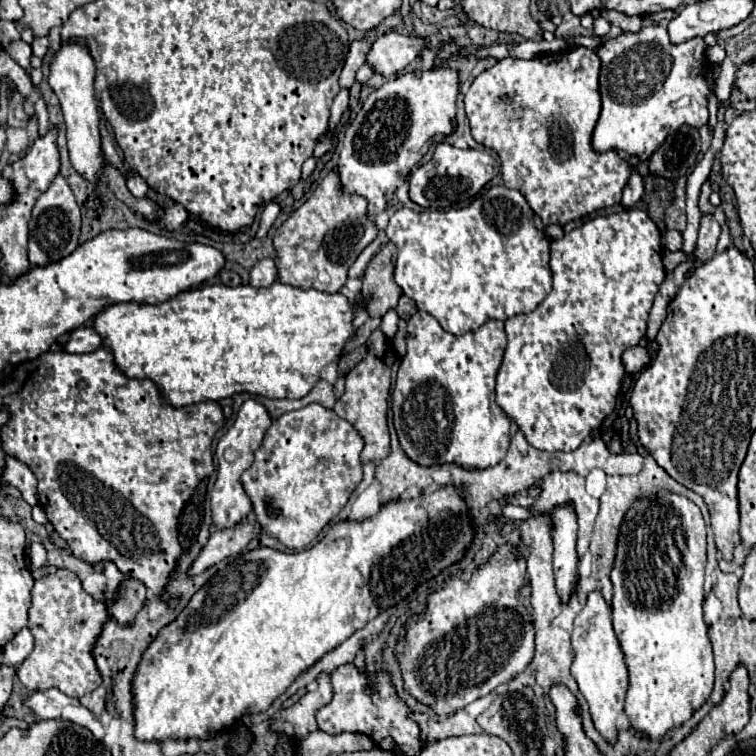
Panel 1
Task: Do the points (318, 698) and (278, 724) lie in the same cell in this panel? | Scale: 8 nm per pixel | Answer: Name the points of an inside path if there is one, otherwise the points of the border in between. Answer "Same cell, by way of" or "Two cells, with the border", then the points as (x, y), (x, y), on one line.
Same cell, by way of (292, 715), (280, 721)

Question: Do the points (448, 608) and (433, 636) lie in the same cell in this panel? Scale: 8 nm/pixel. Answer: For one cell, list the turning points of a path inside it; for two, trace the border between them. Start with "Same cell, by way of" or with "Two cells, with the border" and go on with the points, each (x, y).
Same cell, by way of (438, 616)

